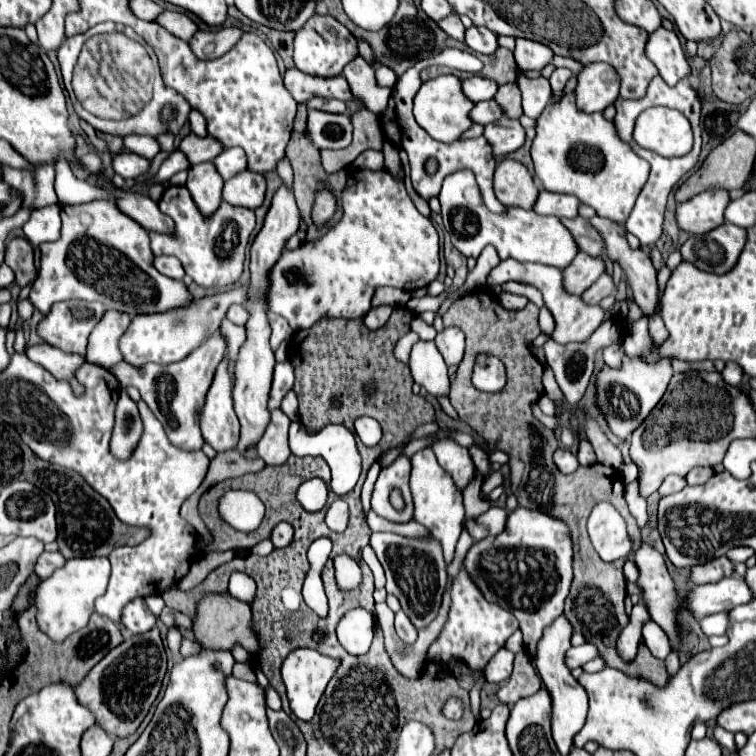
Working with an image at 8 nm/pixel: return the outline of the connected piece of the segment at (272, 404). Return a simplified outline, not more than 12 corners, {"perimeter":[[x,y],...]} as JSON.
{"perimeter":[[289,361],[277,363],[269,409],[277,409],[293,389],[293,367]]}

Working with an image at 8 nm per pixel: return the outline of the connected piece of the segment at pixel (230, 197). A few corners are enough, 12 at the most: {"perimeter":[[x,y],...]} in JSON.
{"perimeter":[[241,171],[225,181],[223,199],[257,209],[265,199],[265,177]]}

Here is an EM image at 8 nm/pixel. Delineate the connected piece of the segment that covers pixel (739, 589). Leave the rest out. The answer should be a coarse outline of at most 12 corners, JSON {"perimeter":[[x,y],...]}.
{"perimeter":[[743,577],[695,587],[689,609],[697,619],[747,605]]}

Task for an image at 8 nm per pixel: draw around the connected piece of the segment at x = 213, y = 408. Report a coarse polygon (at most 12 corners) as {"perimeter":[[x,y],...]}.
{"perimeter":[[215,371],[201,433],[219,453],[235,449],[239,419],[233,409],[233,371]]}

